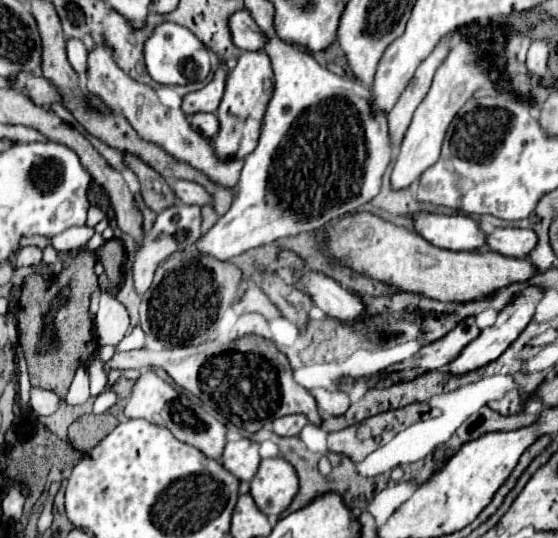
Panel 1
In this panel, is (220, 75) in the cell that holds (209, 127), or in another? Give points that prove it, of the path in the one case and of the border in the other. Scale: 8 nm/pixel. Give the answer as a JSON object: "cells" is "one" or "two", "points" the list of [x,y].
{"cells":"two","points":[[187,116],[194,115],[194,113],[199,112],[215,112]]}

